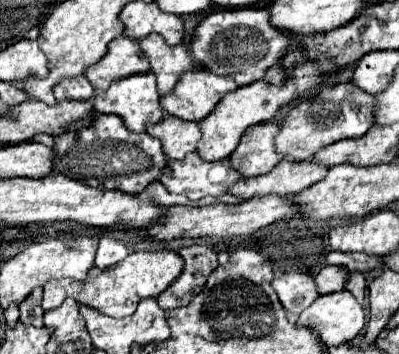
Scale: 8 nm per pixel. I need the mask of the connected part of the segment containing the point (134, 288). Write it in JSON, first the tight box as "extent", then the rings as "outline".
{"extent":[43,250,183,318],"outline":[[[161,250],[161,252],[133,252],[125,260],[117,262],[107,270],[99,270],[93,266],[87,274],[87,280],[51,280],[43,288],[47,288],[47,300],[43,298],[43,310],[59,306],[67,296],[75,298],[79,304],[87,304],[103,314],[123,318],[131,316],[137,310],[141,298],[159,296],[183,270],[183,258],[177,252]]]}

